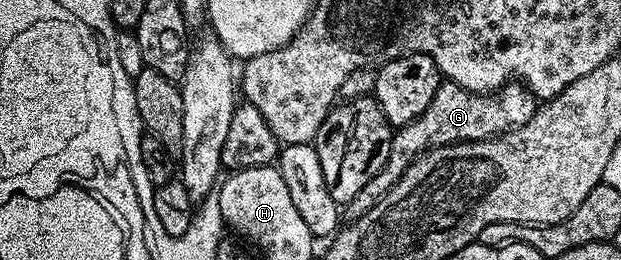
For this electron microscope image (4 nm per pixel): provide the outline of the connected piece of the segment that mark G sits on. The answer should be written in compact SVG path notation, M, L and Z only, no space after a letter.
M449 81L439 83L436 97L432 97L428 109L424 109L424 113L420 113L420 117L416 117L408 125L394 131L388 149L388 161L380 169L380 173L376 173L376 177L372 177L372 181L368 181L368 185L364 185L360 193L356 193L352 201L344 204L345 218L353 221L364 217L364 213L368 213L372 205L381 201L393 189L396 181L400 181L403 173L416 162L418 156L426 151L453 143L493 139L495 135L503 135L505 131L514 131L520 125L532 121L539 106L539 100L535 99L534 94L517 81L511 81L489 95L478 95L475 91L469 91Z

